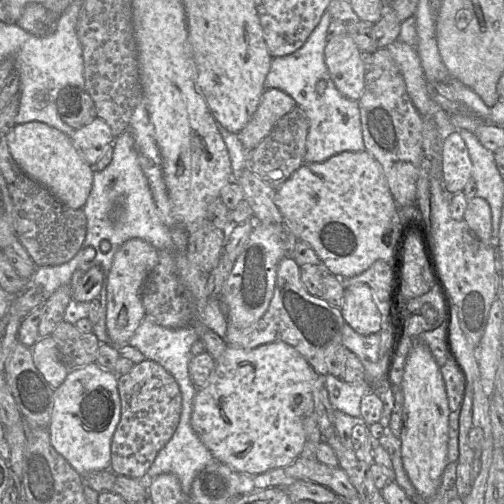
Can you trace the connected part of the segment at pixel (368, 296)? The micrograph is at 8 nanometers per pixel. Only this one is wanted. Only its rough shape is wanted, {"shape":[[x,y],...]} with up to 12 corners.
{"shape":[[367,284],[344,289],[341,314],[357,333],[381,329]]}

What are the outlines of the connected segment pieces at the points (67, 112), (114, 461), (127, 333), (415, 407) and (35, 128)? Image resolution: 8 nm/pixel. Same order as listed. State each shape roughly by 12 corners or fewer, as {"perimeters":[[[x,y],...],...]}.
{"perimeters":[[[66,86],[56,104],[74,129],[98,117],[86,89]],[[154,361],[118,376],[110,470],[146,481],[182,395]],[[141,238],[115,253],[106,288],[112,344],[145,317],[142,288],[158,250]],[[417,343],[402,378],[401,456],[433,497],[448,465],[440,366]],[[15,124],[10,153],[67,206],[83,208],[93,168],[71,137]]]}

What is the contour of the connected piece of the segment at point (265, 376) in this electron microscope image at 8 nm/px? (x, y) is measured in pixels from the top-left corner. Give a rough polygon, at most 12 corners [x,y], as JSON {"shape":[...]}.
{"shape":[[281,340],[227,345],[191,426],[252,476],[304,448],[319,374]]}

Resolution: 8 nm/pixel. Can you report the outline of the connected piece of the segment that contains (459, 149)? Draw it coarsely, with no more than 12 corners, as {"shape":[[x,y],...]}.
{"shape":[[459,131],[441,141],[442,180],[463,192],[472,162]]}

